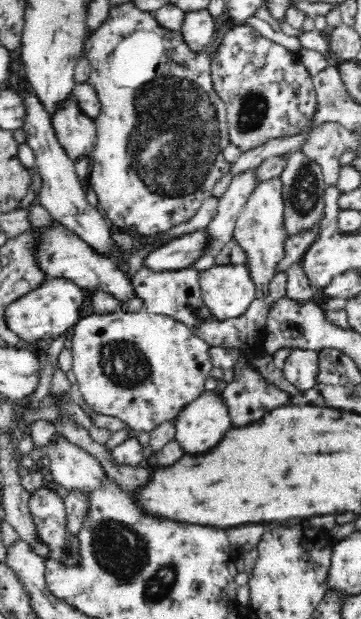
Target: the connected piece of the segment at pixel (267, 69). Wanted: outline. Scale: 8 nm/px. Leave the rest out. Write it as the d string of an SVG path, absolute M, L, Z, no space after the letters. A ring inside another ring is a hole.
M235 23L222 36L211 69L214 90L226 105L230 140L241 152L271 138L298 134L315 114L316 85L299 54L264 38L248 24Z

